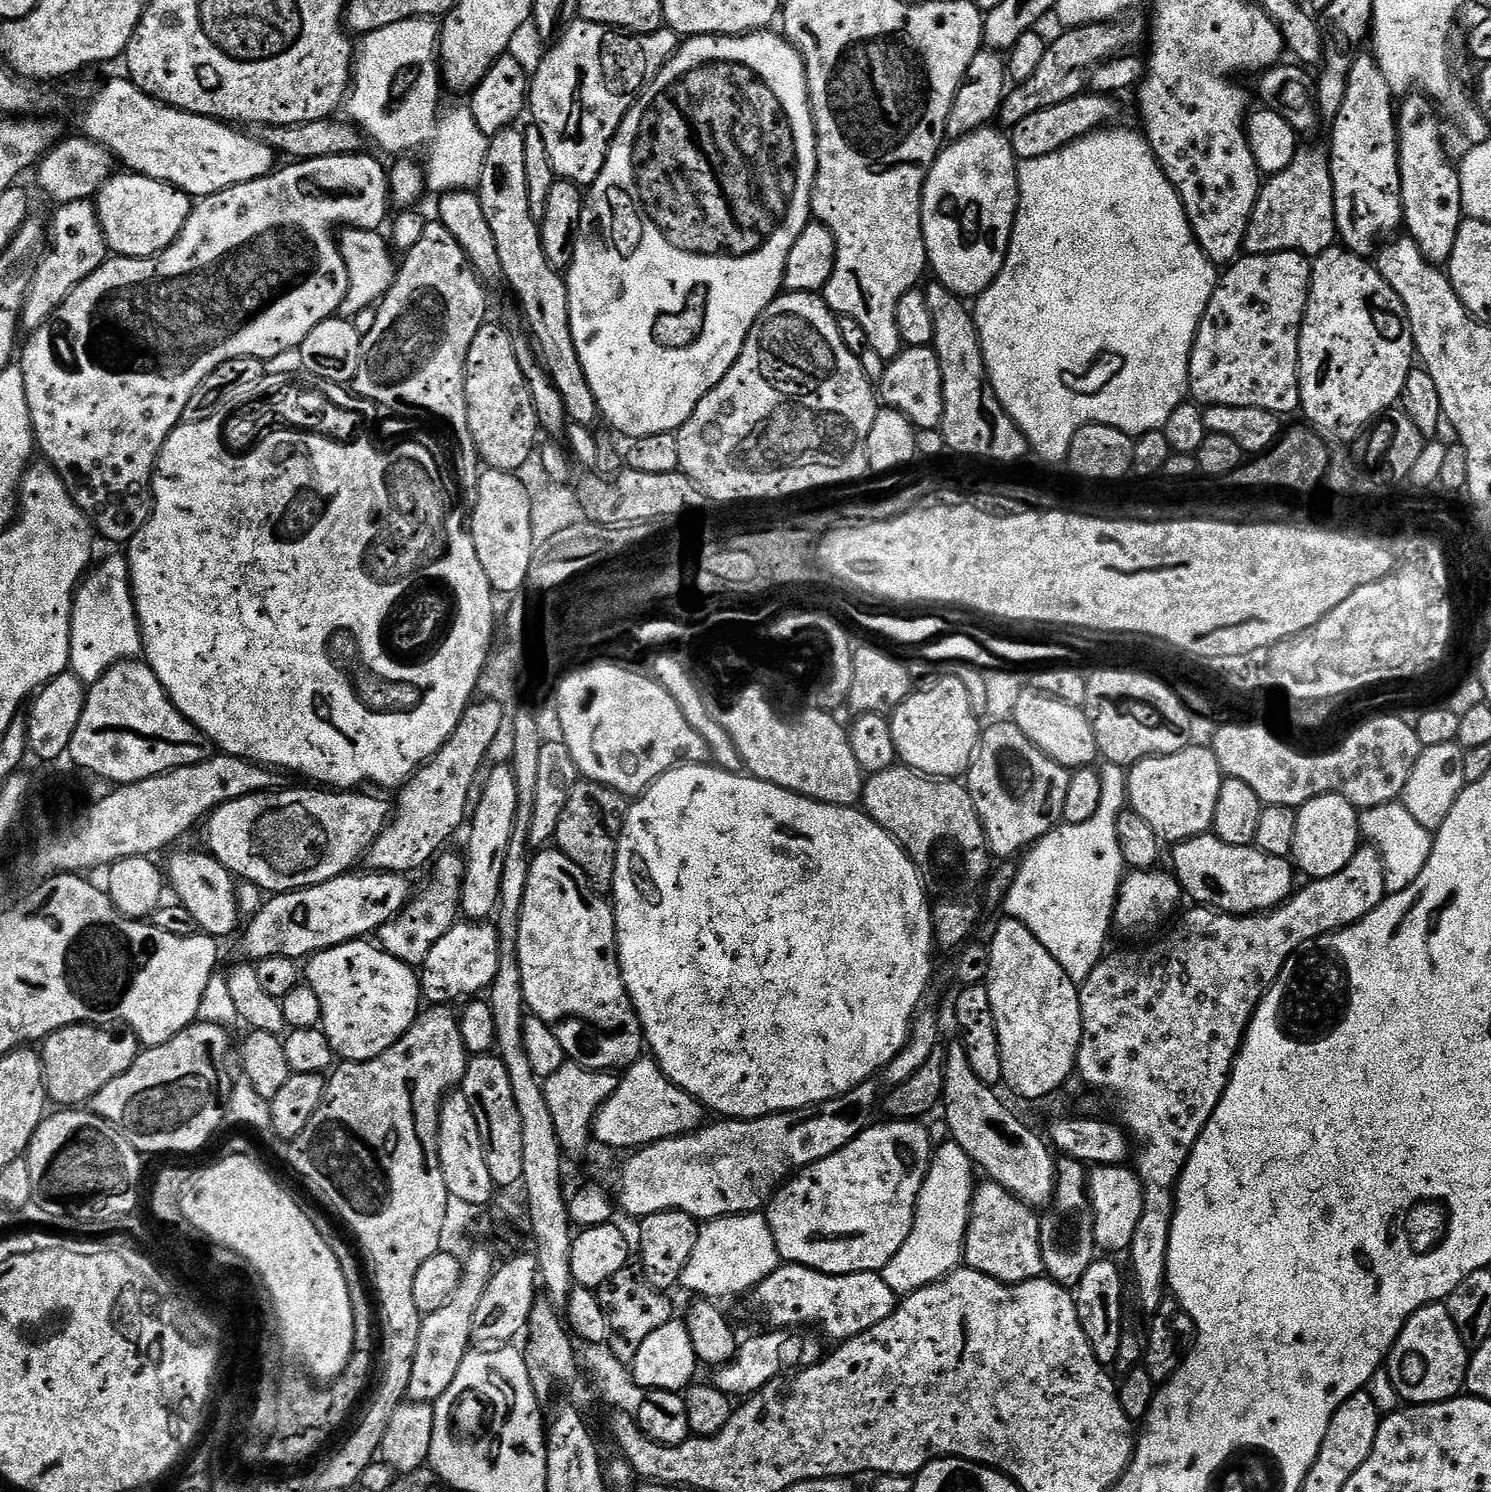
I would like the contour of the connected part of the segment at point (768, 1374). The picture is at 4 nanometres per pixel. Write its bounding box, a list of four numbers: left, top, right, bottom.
[712,1328,824,1398]

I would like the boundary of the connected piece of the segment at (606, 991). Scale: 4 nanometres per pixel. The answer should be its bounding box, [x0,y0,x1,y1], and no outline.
[516,850,646,1072]

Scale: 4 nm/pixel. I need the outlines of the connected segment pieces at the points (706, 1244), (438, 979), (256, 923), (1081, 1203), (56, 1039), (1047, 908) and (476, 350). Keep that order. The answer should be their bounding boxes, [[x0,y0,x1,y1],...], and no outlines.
[[679,1214,782,1302],[418,922,500,1006],[240,872,413,962],[1040,1159,1098,1290],[42,1024,142,1106],[1002,763,1126,986],[464,322,542,473]]

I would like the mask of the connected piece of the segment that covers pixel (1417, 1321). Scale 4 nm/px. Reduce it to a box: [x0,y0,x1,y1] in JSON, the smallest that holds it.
[1386,1303,1469,1405]

